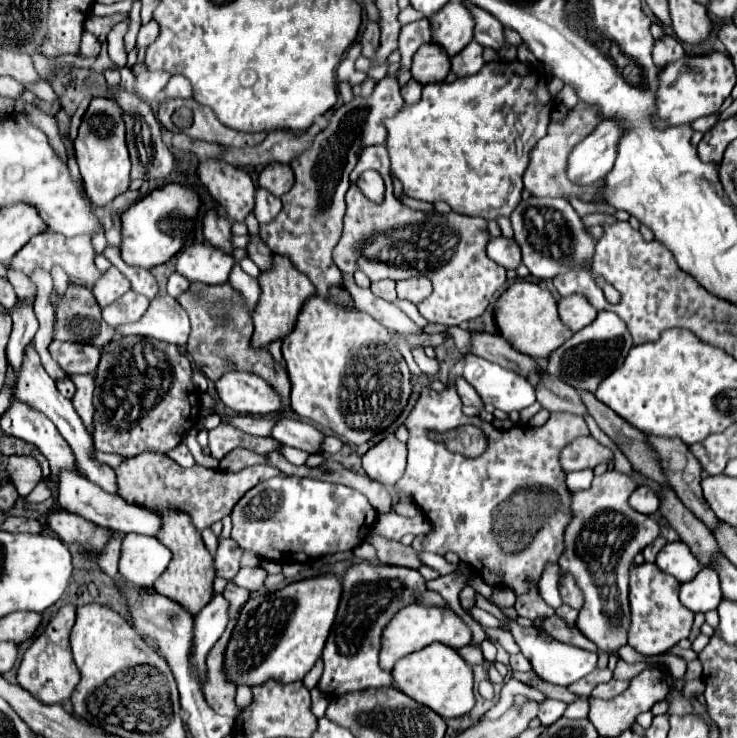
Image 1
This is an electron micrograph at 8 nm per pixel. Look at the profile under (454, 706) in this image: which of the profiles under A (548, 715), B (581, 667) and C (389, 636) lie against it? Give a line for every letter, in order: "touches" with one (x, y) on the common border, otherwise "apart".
A: apart
B: apart
C: touches (421, 649)

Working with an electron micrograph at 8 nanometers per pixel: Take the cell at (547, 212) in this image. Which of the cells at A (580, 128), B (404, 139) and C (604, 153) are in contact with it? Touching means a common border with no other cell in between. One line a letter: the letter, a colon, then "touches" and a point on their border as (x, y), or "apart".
A: touches (550, 197)
B: touches (515, 207)
C: apart

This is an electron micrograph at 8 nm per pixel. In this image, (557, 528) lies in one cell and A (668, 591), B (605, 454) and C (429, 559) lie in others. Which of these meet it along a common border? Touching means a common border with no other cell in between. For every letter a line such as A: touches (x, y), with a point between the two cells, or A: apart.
A: apart
B: touches (565, 447)
C: touches (431, 552)

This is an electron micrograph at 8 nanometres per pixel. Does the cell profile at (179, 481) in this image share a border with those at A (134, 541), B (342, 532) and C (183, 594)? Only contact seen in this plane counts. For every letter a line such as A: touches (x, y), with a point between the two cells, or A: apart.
A: apart
B: touches (251, 490)
C: touches (186, 513)

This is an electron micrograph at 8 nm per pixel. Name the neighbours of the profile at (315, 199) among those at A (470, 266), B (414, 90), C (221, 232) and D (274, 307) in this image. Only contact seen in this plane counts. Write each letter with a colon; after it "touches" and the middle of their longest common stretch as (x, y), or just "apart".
A: touches (345, 204)
B: touches (401, 95)
C: apart
D: touches (297, 269)

